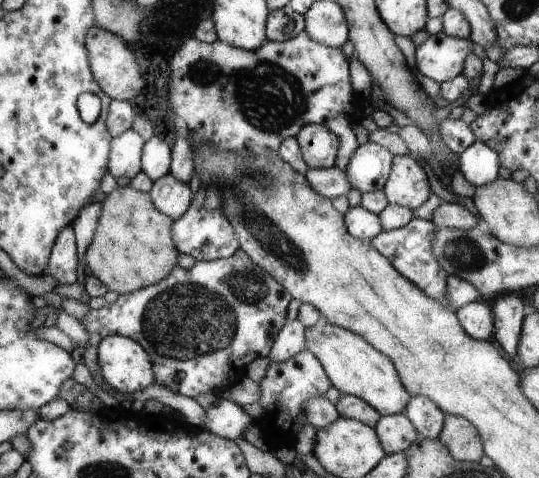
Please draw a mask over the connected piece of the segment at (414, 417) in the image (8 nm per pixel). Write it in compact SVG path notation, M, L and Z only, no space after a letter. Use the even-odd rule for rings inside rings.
M412 395L403 413L414 423L419 437L429 440L439 438L445 424L446 414L431 398Z

